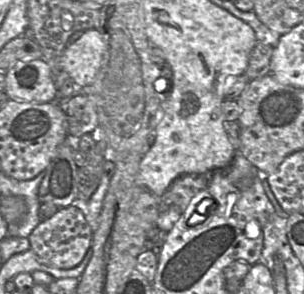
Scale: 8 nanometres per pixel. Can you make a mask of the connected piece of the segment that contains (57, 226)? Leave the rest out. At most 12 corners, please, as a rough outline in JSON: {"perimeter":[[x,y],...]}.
{"perimeter":[[75,205],[41,220],[30,248],[58,269],[78,266],[93,243]]}

